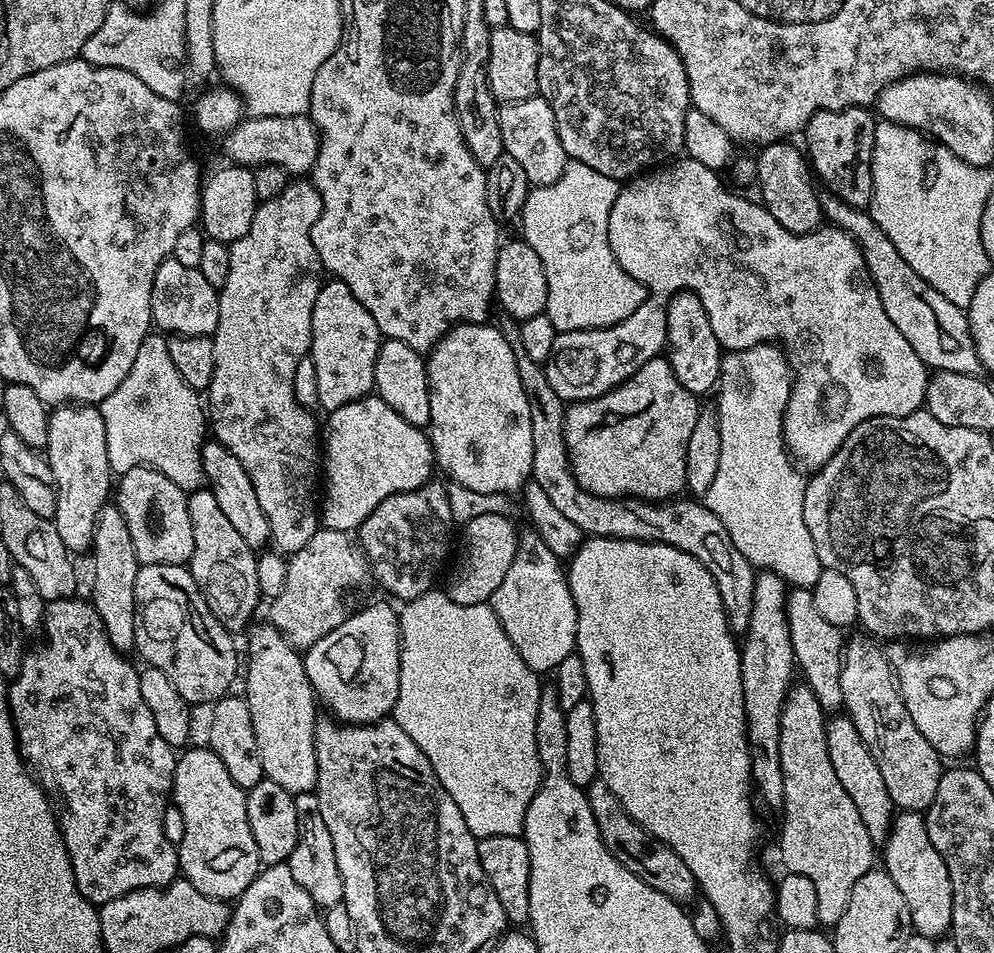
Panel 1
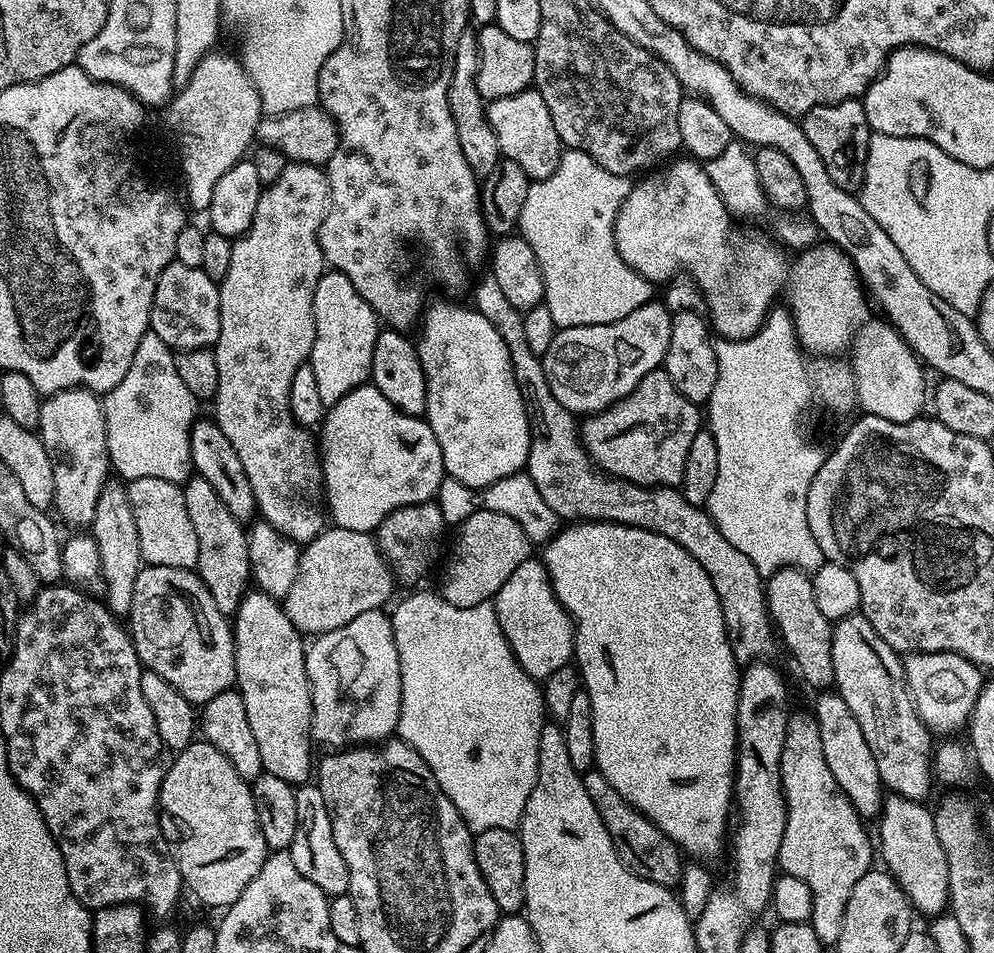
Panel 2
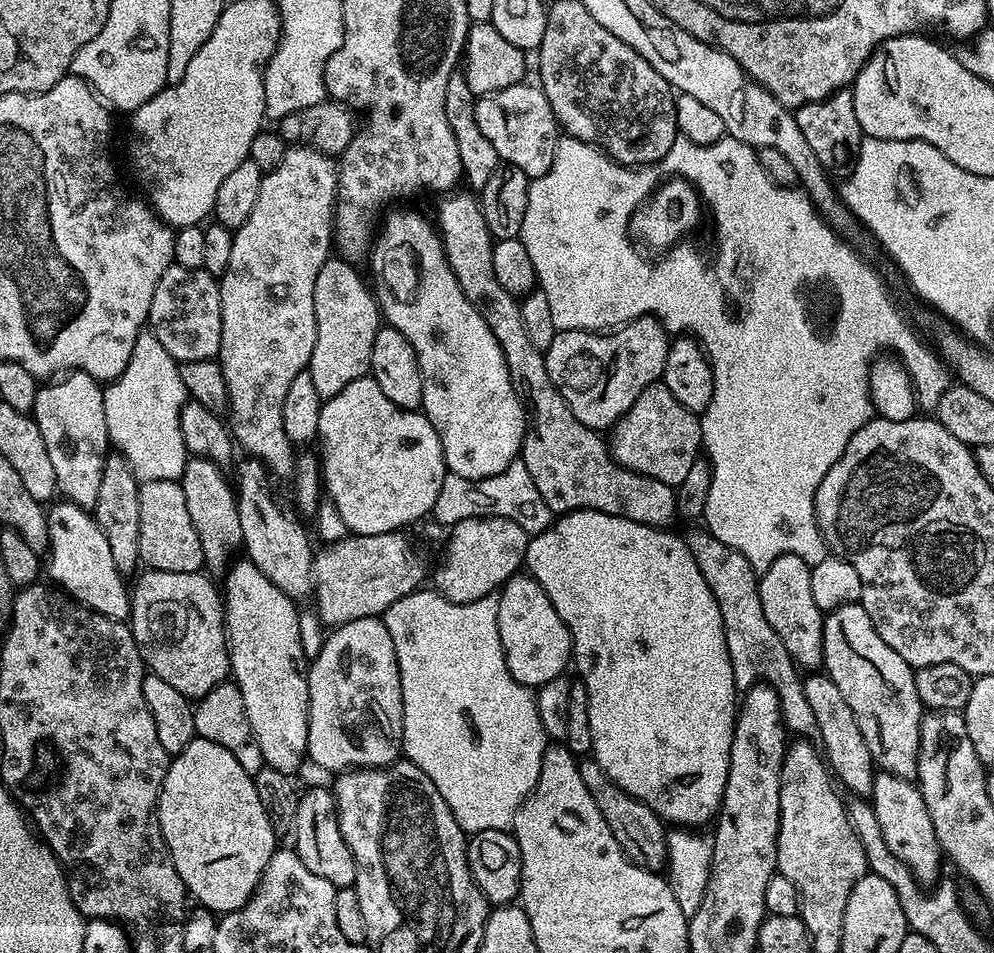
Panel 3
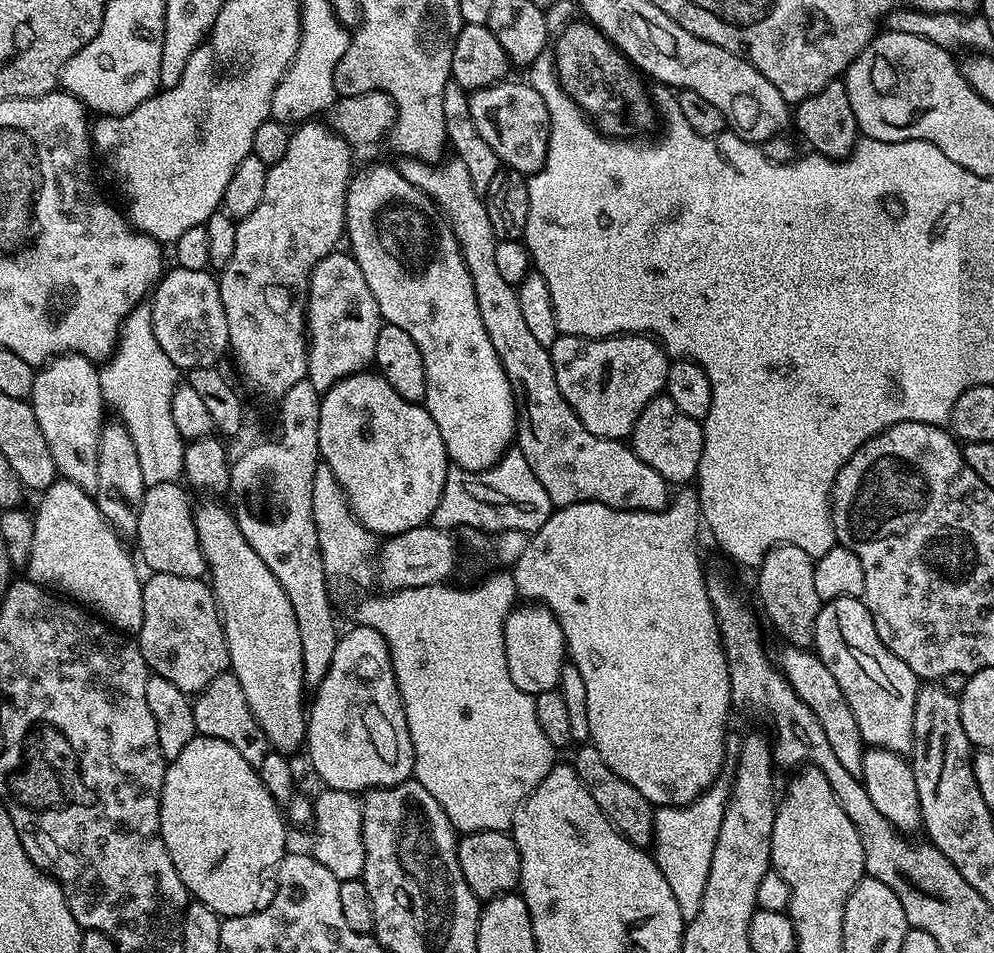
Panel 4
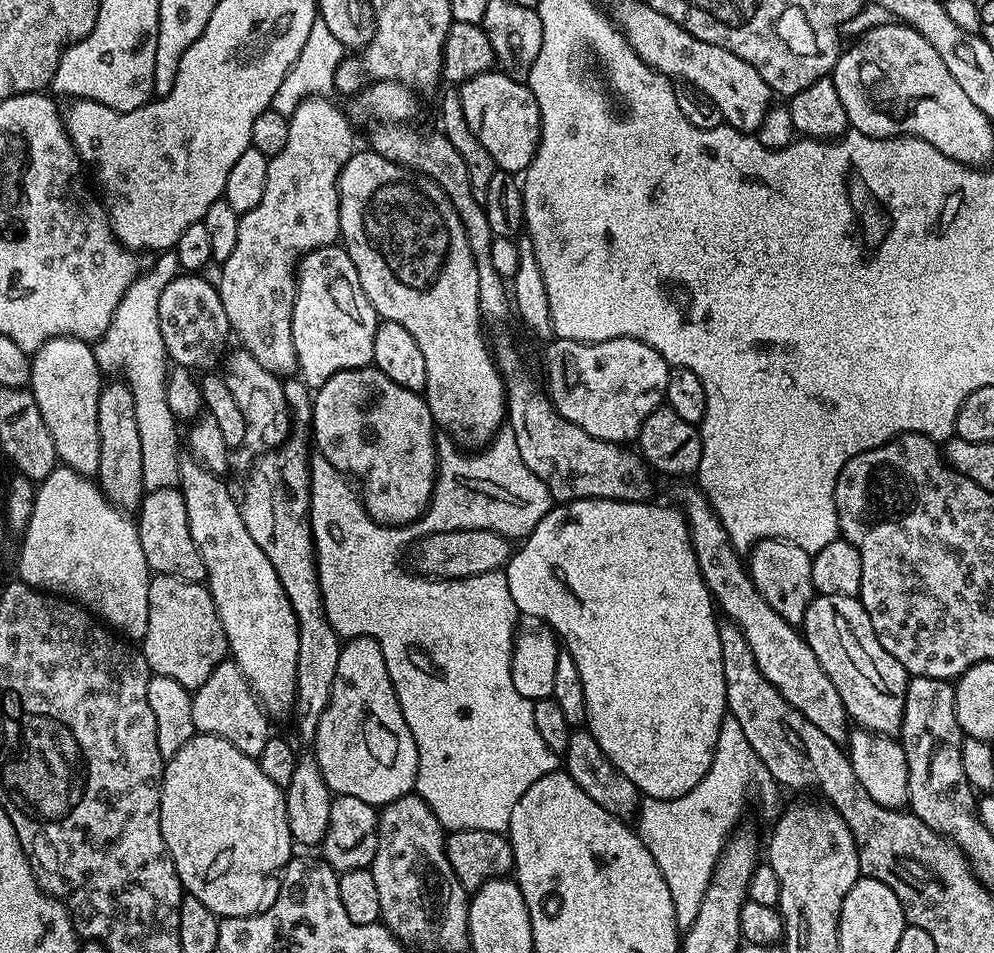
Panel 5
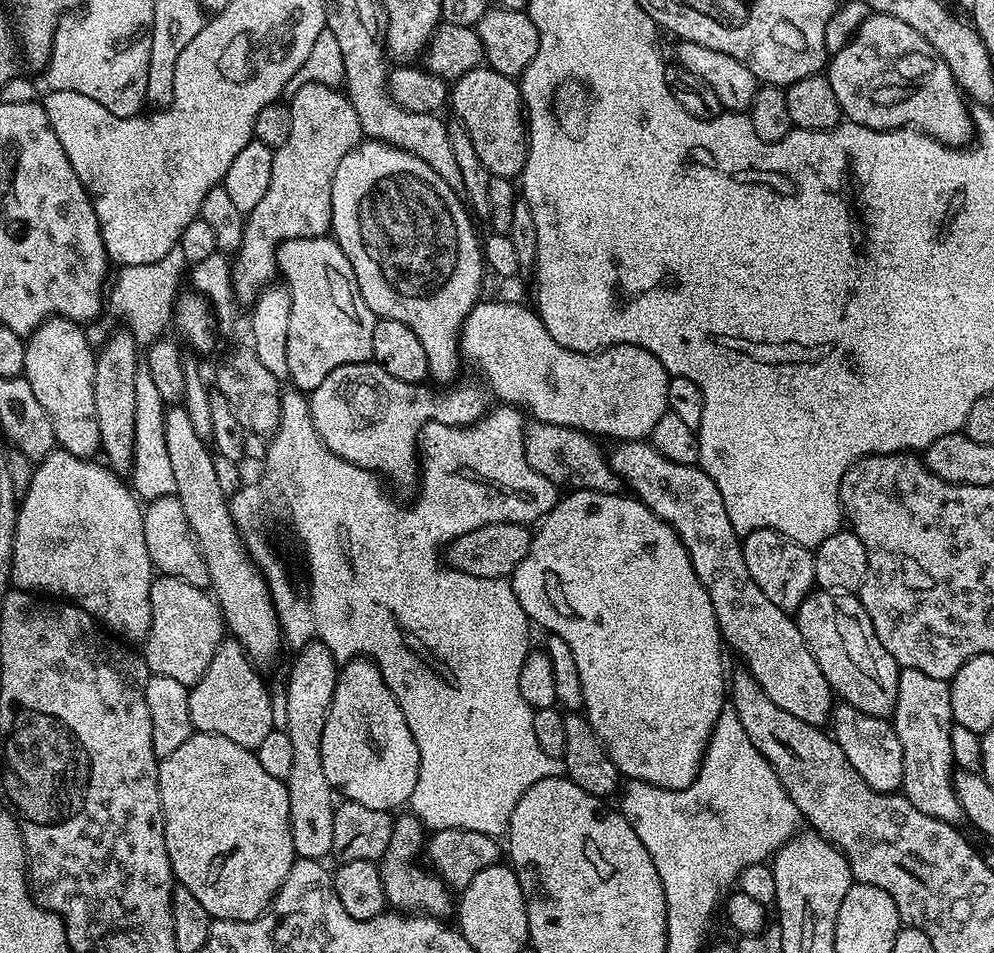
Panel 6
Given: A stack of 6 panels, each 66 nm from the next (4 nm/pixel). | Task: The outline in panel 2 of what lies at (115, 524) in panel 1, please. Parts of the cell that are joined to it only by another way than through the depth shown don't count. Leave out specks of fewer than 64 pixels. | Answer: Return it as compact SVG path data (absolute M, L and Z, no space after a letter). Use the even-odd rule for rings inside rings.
M109 479L98 494L98 507L90 525L90 535L98 546L100 555L100 578L103 584L103 599L108 611L117 618L124 618L132 611L134 602L134 582L142 567L138 546L138 526L134 526L134 509L130 506L127 487L119 479Z

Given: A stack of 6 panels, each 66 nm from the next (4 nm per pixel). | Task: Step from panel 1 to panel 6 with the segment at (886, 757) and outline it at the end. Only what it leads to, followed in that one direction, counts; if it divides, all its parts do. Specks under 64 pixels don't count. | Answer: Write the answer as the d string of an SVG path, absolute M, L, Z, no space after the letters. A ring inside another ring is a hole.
M813 590L794 613L794 619L810 654L818 662L833 693L843 703L871 716L891 717L898 702L900 665L878 642L870 614L862 606L859 595L847 592Z

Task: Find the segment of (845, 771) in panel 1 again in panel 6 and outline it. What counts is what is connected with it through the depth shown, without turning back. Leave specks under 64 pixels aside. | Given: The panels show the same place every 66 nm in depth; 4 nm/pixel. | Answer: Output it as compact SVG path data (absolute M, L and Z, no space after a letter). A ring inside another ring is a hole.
M621 440L611 446L612 452L610 448L607 453L608 465L627 487L628 484L632 487L629 488L631 495L642 501L658 518L665 520L678 534L682 546L686 546L694 574L698 574L706 594L710 594L723 643L727 647L729 644L744 659L743 667L758 682L758 686L762 686L766 698L770 698L774 706L782 706L786 714L794 714L807 724L827 725L832 718L834 693L826 682L826 674L822 674L814 654L810 654L795 619L789 613L778 610L778 606L762 594L758 582L750 578L741 537L730 522L730 514L726 514L726 502L722 502L722 494L718 494L714 478L710 478L710 474L696 464L683 464L666 458L644 440Z

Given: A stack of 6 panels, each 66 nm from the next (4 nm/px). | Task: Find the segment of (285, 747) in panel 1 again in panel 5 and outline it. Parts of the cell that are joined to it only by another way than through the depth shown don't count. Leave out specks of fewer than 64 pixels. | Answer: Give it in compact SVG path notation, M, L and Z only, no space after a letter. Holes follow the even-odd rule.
M184 454L180 458L179 490L186 502L186 518L190 522L190 538L194 538L194 546L198 554L202 554L202 562L206 566L206 587L212 596L214 606L218 610L218 618L222 622L222 630L228 639L228 650L231 659L242 670L256 699L264 706L273 721L293 715L295 706L295 675L298 661L298 622L295 611L291 608L290 598L278 582L278 574L274 574L274 566L270 566L270 558L262 554L258 542L250 538L250 530L246 530L246 522L242 522L242 514L237 497L223 484L221 477L206 466L202 466L191 455Z

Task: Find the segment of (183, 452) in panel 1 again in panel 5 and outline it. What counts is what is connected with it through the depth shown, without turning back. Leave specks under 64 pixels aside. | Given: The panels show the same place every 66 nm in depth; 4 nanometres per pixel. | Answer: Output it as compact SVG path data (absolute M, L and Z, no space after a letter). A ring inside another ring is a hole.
M166 250L155 257L156 262L148 269L141 271L139 276L127 288L115 311L114 318L106 330L106 334L99 337L93 343L92 353L95 361L98 362L101 373L121 374L123 379L130 386L131 394L134 397L135 418L138 423L138 430L142 438L142 478L145 489L174 488L180 482L180 458L181 449L176 449L176 427L178 421L170 414L170 406L166 406L166 380L168 369L168 357L166 354L164 339L160 332L158 322L158 303L164 288L170 284L181 271L177 254L174 250Z

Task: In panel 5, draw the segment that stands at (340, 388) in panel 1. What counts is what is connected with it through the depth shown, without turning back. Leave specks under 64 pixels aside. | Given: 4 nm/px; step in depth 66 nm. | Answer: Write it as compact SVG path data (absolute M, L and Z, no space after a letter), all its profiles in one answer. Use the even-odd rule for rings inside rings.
M329 246L327 248L315 248L313 252L308 252L300 257L296 270L296 297L294 298L294 310L292 311L292 341L294 342L294 350L296 351L296 372L299 379L303 380L304 385L308 389L317 390L328 379L333 378L334 374L338 374L339 371L369 367L372 364L372 355L374 354L374 334L376 333L377 323L378 317L374 306L370 302L370 298L366 298L366 294L358 282L358 270L354 270L354 262L350 262L348 253L344 251L343 247Z

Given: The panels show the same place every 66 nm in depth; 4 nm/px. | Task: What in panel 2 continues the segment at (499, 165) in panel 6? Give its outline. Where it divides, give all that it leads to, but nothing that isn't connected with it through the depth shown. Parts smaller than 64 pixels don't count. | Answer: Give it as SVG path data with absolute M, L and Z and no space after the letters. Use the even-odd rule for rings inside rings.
M535 90L519 92L510 98L491 101L487 109L488 121L498 138L503 159L518 162L518 166L526 170L529 181L532 182L550 178L550 174L558 170L562 145L558 130L554 130L554 118L550 118L550 110L546 110L546 102L542 102L542 94Z

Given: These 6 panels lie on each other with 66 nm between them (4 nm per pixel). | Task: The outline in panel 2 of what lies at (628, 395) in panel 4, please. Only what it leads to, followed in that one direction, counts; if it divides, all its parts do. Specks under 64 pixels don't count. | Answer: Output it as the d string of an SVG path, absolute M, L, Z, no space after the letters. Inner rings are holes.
M654 300L648 301L618 322L566 327L556 332L553 342L550 342L550 348L542 359L548 385L562 406L571 410L576 416L604 412L609 406L629 396L646 374L657 371L663 365L670 344L673 313L665 303L656 303Z

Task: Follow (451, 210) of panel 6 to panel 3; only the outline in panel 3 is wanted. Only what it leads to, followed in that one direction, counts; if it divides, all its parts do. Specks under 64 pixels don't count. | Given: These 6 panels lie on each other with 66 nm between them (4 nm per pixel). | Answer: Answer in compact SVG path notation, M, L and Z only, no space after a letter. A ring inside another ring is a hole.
M400 208L386 216L383 217L384 229L375 233L370 249L372 276L376 279L374 295L383 319L406 334L406 342L414 346L422 370L422 412L441 439L447 471L466 482L502 474L502 470L519 457L526 427L524 408L510 382L502 346L498 346L498 338L490 334L490 326L486 326L482 314L474 310L470 298L466 298L456 281L437 225L429 217L428 221L422 213L411 212L408 208Z

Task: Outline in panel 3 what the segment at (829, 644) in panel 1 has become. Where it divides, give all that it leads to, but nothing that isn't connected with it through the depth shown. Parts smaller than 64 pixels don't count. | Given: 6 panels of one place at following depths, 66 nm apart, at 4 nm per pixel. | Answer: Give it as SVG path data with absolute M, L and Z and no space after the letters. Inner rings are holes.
M782 554L770 562L765 572L759 573L760 597L762 598L762 610L766 613L766 622L774 629L774 634L782 638L782 646L786 646L786 654L800 670L816 670L824 663L824 618L825 613L820 611L818 602L814 602L814 594L810 587L812 577L811 567L798 558L798 554Z

